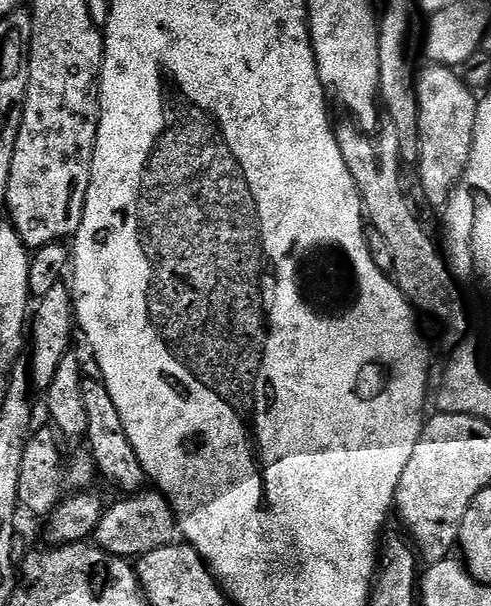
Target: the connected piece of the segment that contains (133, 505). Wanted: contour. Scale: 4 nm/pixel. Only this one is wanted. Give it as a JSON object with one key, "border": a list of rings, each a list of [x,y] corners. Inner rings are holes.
{"border":[[[143,491],[130,497],[119,499],[115,505],[110,504],[101,517],[99,527],[93,536],[94,544],[109,554],[126,559],[136,559],[148,551],[172,544],[178,536],[177,518],[169,501],[159,491]]]}

